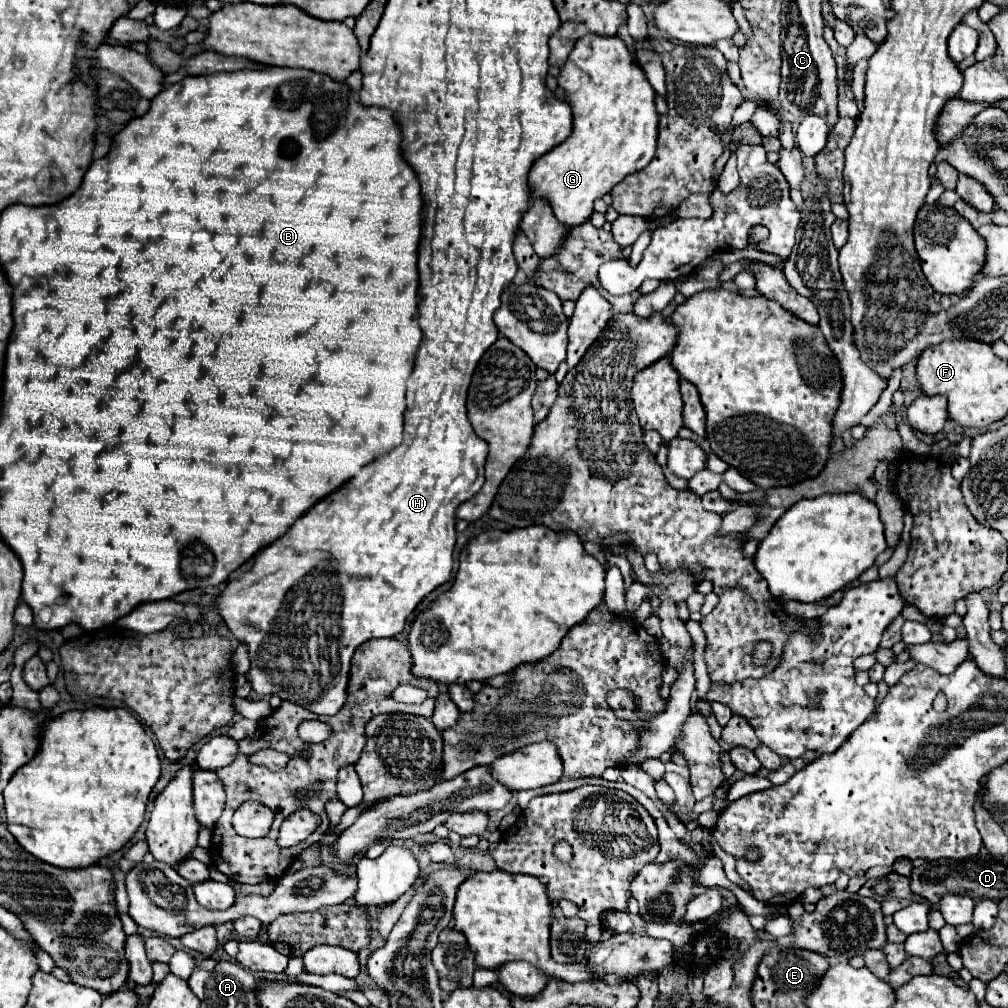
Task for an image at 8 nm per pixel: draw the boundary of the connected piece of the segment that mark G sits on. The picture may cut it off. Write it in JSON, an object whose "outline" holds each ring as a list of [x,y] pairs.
{"outline":[[[584,35],[576,41],[564,63],[558,85],[566,89],[574,113],[572,135],[542,155],[530,171],[532,197],[546,197],[560,223],[574,227],[584,223],[594,201],[604,197],[626,175],[644,169],[658,143],[656,91],[644,79],[644,71],[618,35]]]}

